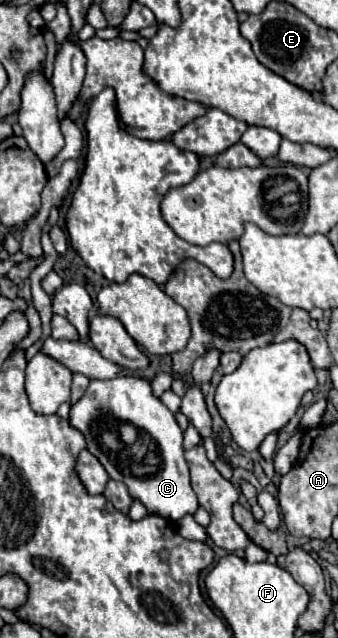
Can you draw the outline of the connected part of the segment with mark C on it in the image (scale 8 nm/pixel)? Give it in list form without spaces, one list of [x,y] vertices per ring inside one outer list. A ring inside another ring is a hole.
[[[139,374],[115,376],[109,380],[91,380],[79,402],[71,404],[69,424],[79,430],[87,440],[87,450],[103,464],[113,480],[123,482],[135,500],[141,500],[149,514],[165,516],[167,520],[179,520],[185,514],[193,514],[199,504],[189,484],[189,466],[183,458],[183,432],[175,422],[175,414],[153,396],[151,382]],[[105,416],[111,422],[129,422],[137,430],[145,432],[141,442],[125,450],[109,450],[101,446],[93,436],[93,424]]]

